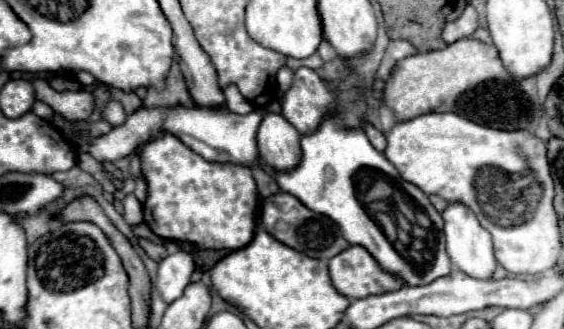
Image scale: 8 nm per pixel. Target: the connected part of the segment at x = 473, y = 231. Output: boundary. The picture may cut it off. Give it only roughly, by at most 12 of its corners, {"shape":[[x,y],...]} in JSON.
{"shape":[[464,204],[442,214],[446,250],[464,274],[488,280],[498,262],[488,230]]}

